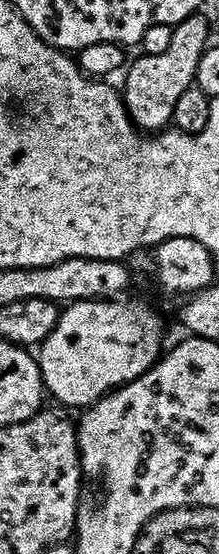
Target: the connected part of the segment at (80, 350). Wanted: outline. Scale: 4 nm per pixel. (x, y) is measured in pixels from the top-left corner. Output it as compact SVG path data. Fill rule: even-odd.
M131 297L112 299L77 299L59 314L52 333L36 351L38 367L42 371L45 390L62 403L85 409L98 402L111 389L132 382L158 362L163 354L162 319L146 303Z

